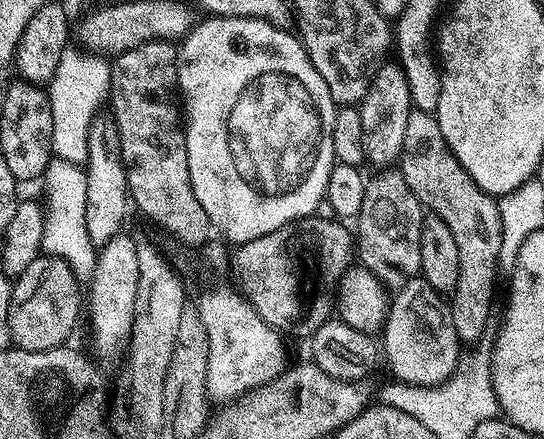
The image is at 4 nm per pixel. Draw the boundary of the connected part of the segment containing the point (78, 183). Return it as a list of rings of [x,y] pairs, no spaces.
[[[52,159],[45,169],[44,183],[51,184],[53,196],[47,212],[47,227],[44,234],[44,247],[51,250],[52,255],[62,256],[72,265],[78,278],[92,277],[97,271],[99,248],[87,238],[85,229],[85,211],[87,210],[87,178],[85,168],[80,164],[72,164],[66,160]]]

